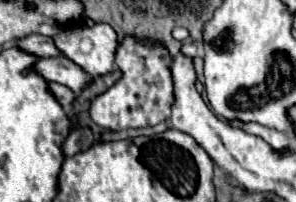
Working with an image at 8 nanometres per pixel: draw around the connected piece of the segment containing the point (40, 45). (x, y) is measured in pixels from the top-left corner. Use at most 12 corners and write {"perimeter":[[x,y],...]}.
{"perimeter":[[27,36],[17,46],[39,56],[61,56],[53,38]]}

